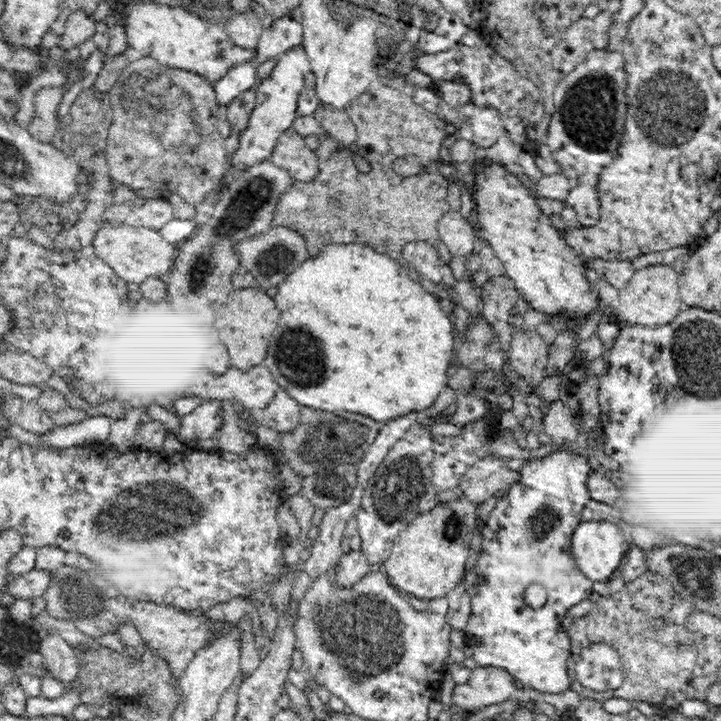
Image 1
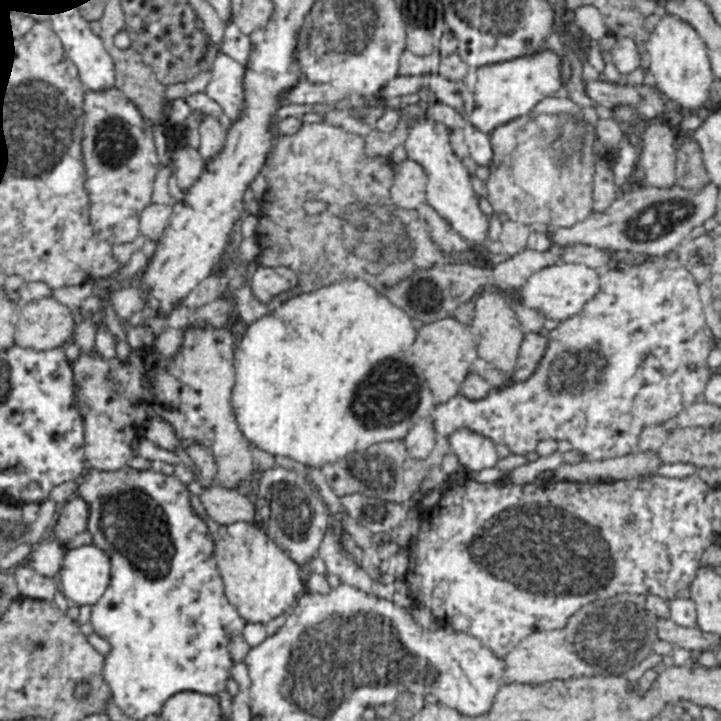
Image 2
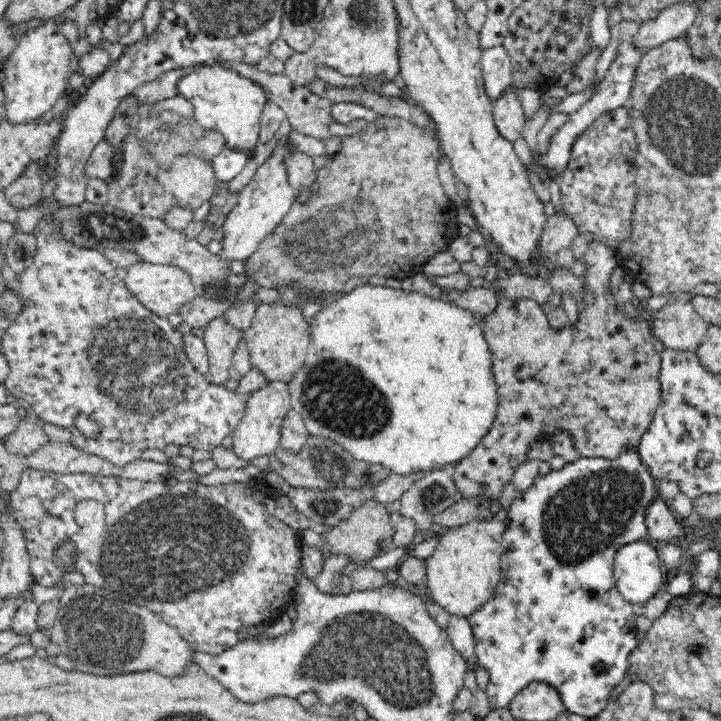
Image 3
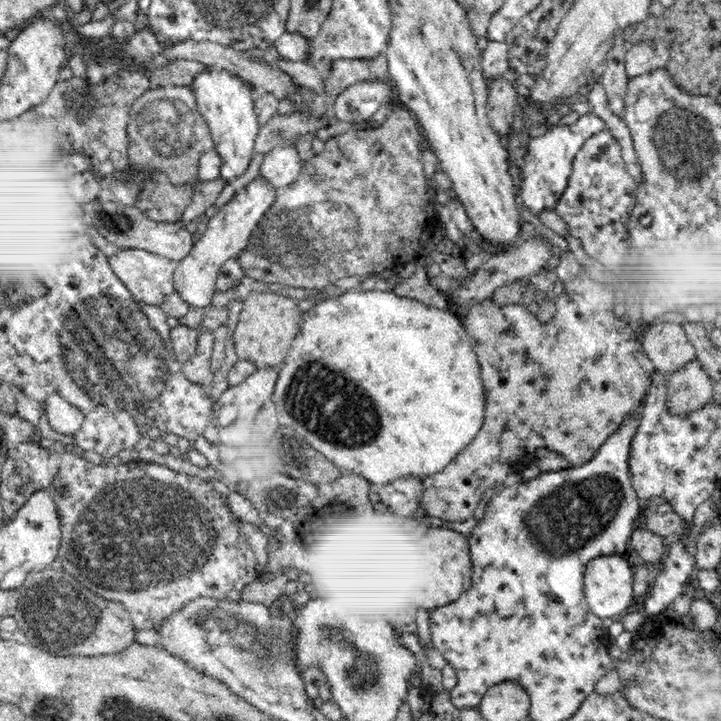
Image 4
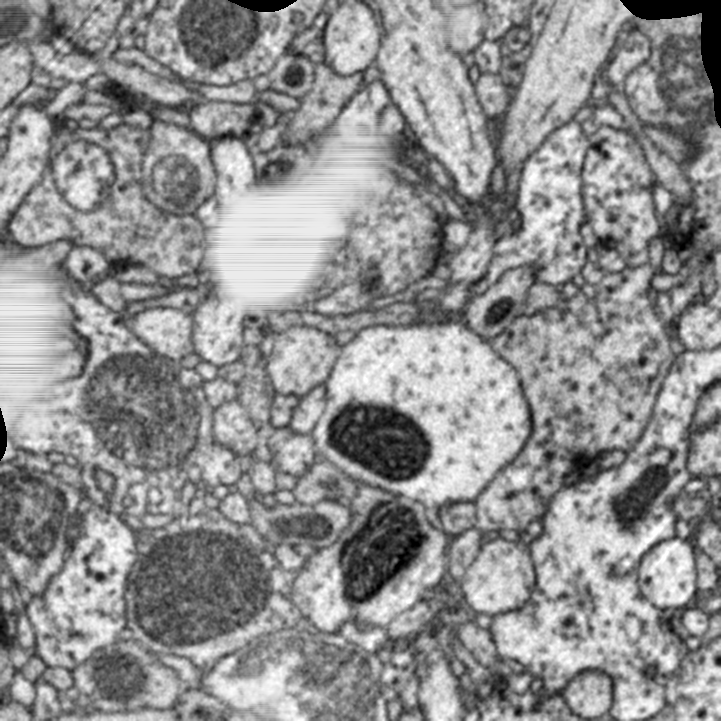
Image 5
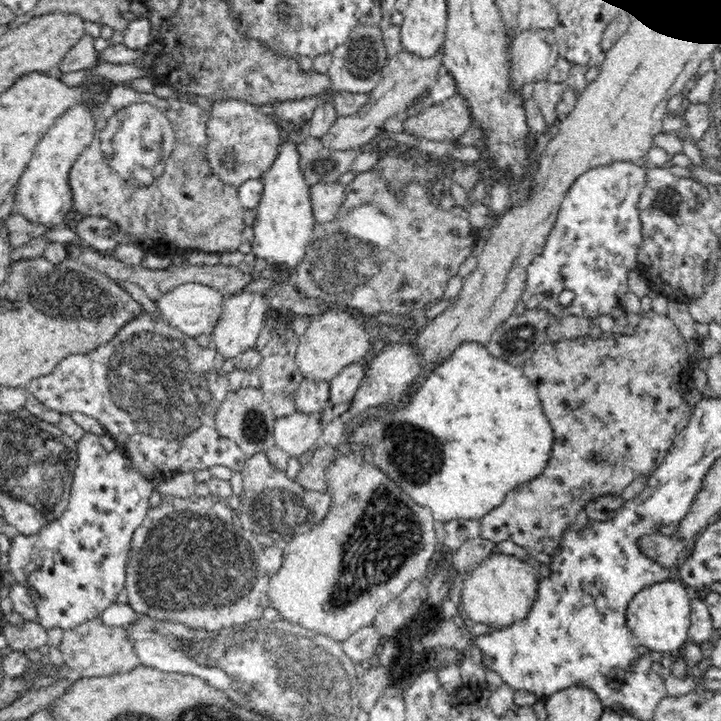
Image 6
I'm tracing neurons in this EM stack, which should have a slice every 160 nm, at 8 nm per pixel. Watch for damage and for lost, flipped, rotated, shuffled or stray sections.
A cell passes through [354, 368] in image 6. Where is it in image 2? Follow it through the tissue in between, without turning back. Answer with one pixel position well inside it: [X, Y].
[474, 452]

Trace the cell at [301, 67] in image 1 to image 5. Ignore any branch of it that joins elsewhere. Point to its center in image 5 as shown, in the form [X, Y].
[218, 326]

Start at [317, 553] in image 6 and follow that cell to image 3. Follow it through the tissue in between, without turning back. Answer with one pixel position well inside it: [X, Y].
[360, 537]

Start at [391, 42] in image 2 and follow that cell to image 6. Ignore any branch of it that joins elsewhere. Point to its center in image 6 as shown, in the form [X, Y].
[424, 24]

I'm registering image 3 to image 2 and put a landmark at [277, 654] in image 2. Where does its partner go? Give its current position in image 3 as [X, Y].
[443, 654]

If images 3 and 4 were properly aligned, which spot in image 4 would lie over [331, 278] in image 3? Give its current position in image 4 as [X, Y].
[318, 278]

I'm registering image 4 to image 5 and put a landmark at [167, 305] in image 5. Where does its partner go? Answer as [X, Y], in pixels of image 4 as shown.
[146, 249]

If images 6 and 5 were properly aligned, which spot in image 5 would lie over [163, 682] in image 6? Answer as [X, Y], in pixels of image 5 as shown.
[185, 706]

